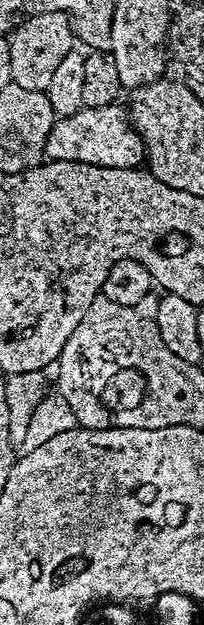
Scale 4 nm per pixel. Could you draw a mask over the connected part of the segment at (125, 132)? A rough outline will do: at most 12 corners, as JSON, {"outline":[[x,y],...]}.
{"outline":[[123,104],[55,120],[45,156],[121,169],[145,162]]}

